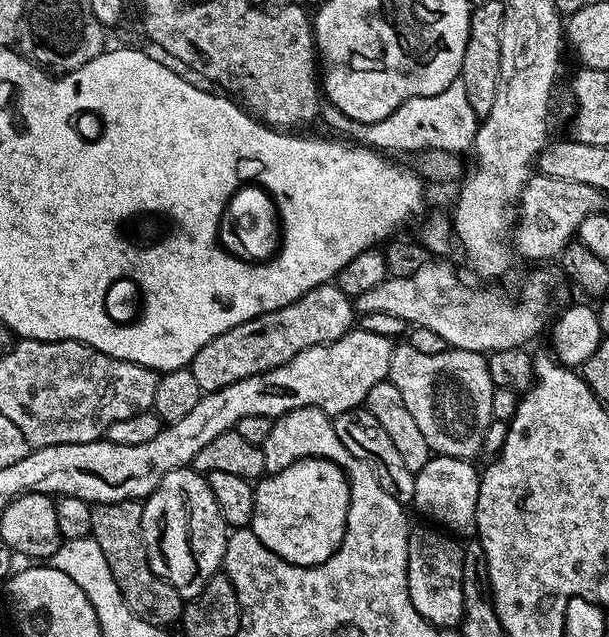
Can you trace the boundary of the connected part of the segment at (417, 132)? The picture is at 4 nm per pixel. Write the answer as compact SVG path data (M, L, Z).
M460 80L452 82L443 92L435 96L419 96L399 104L383 120L374 122L356 122L347 117L339 108L325 104L322 105L320 117L333 130L338 130L338 135L348 136L358 144L373 147L374 150L382 152L393 152L389 150L446 150L458 155L461 150L468 151L473 145L479 116L471 108L467 101L467 88L463 88Z

